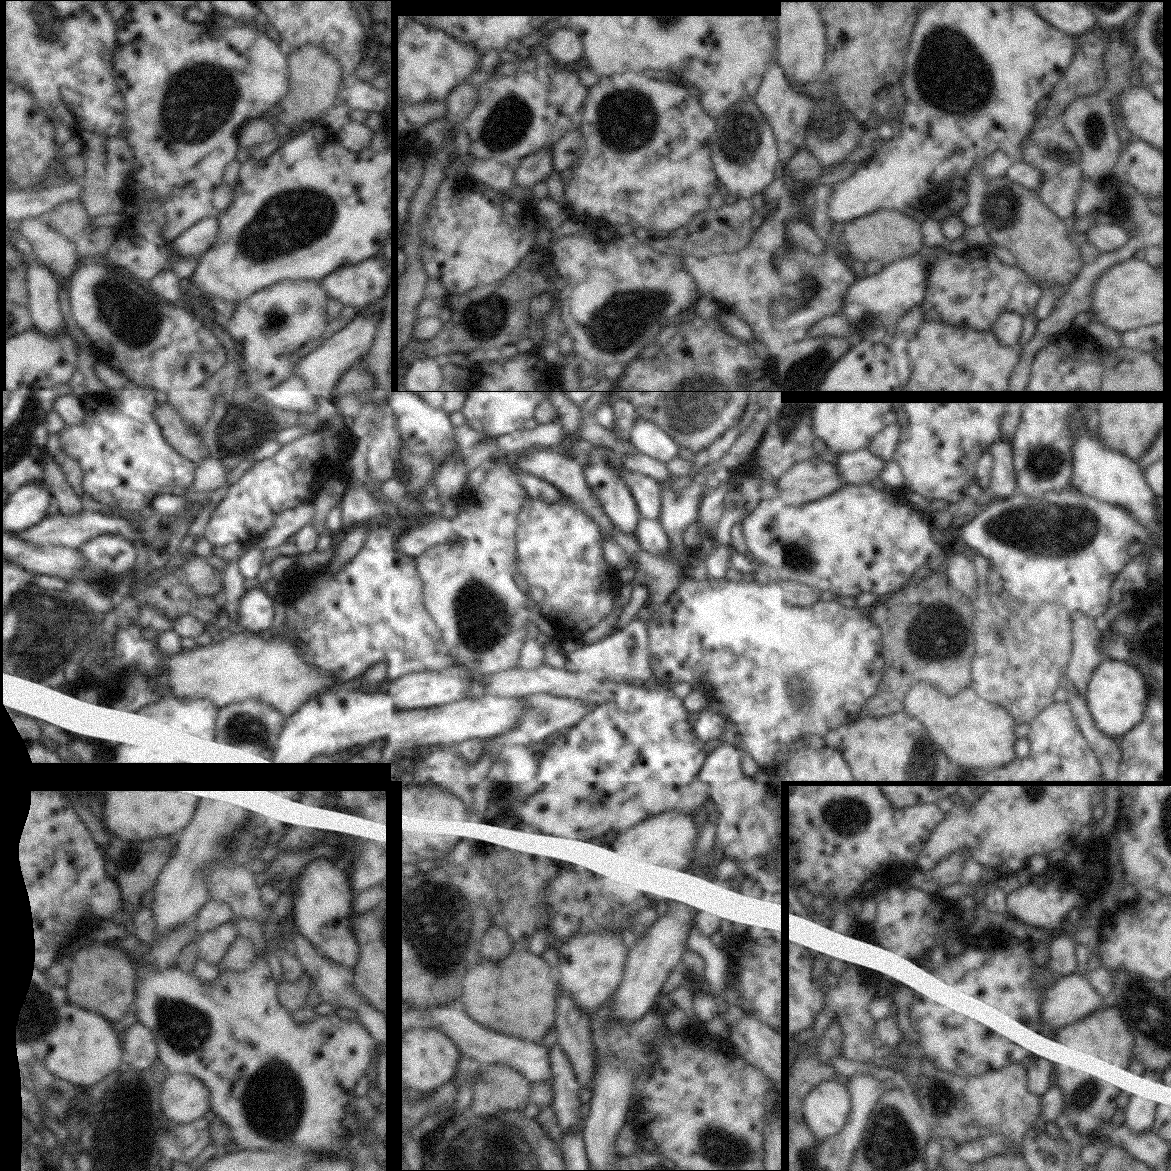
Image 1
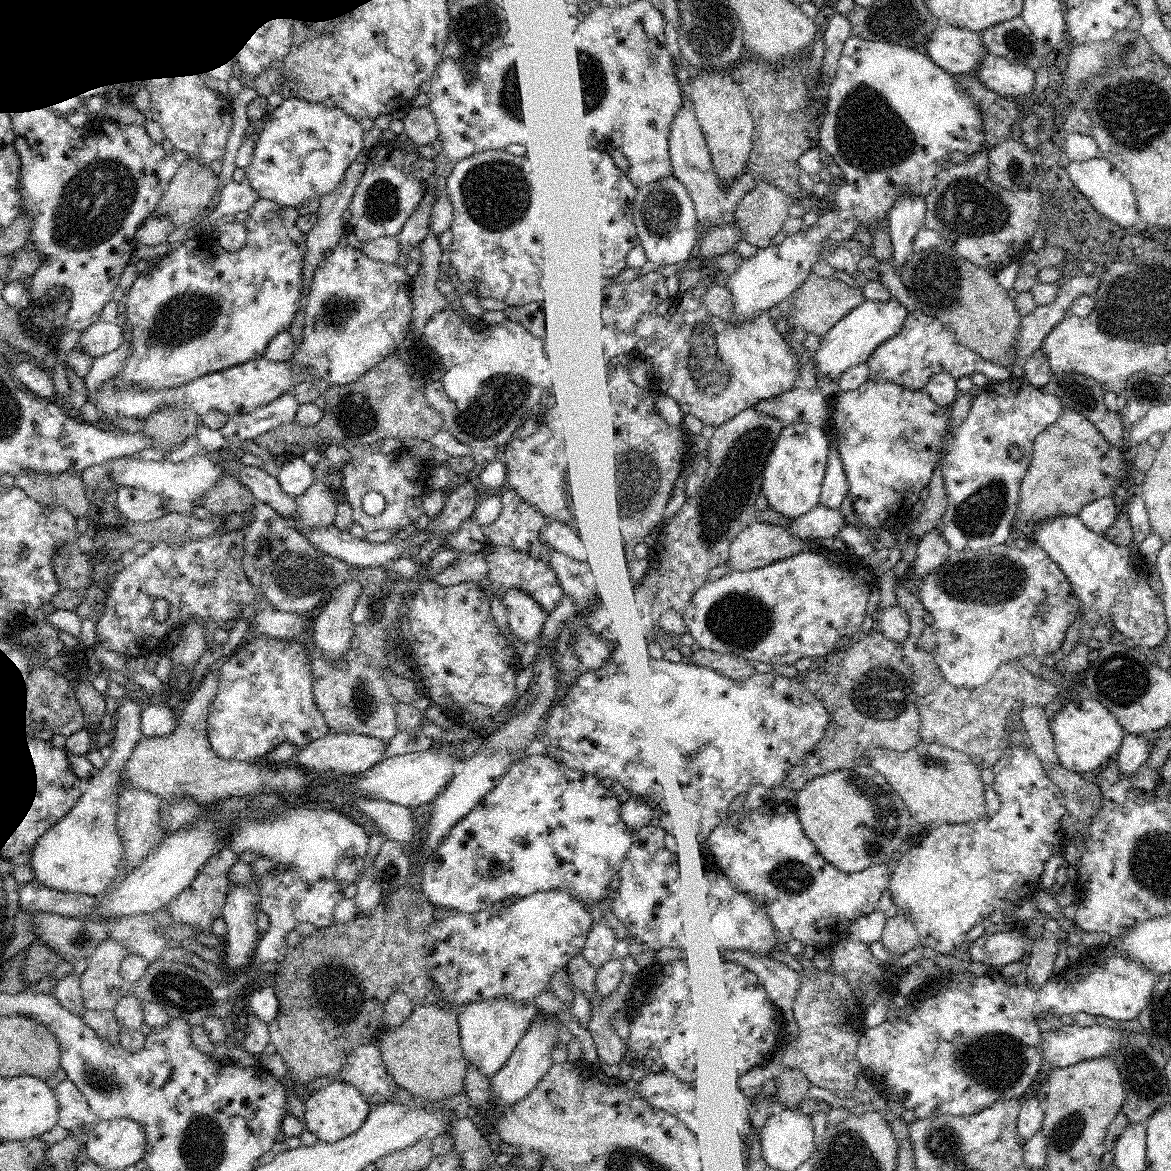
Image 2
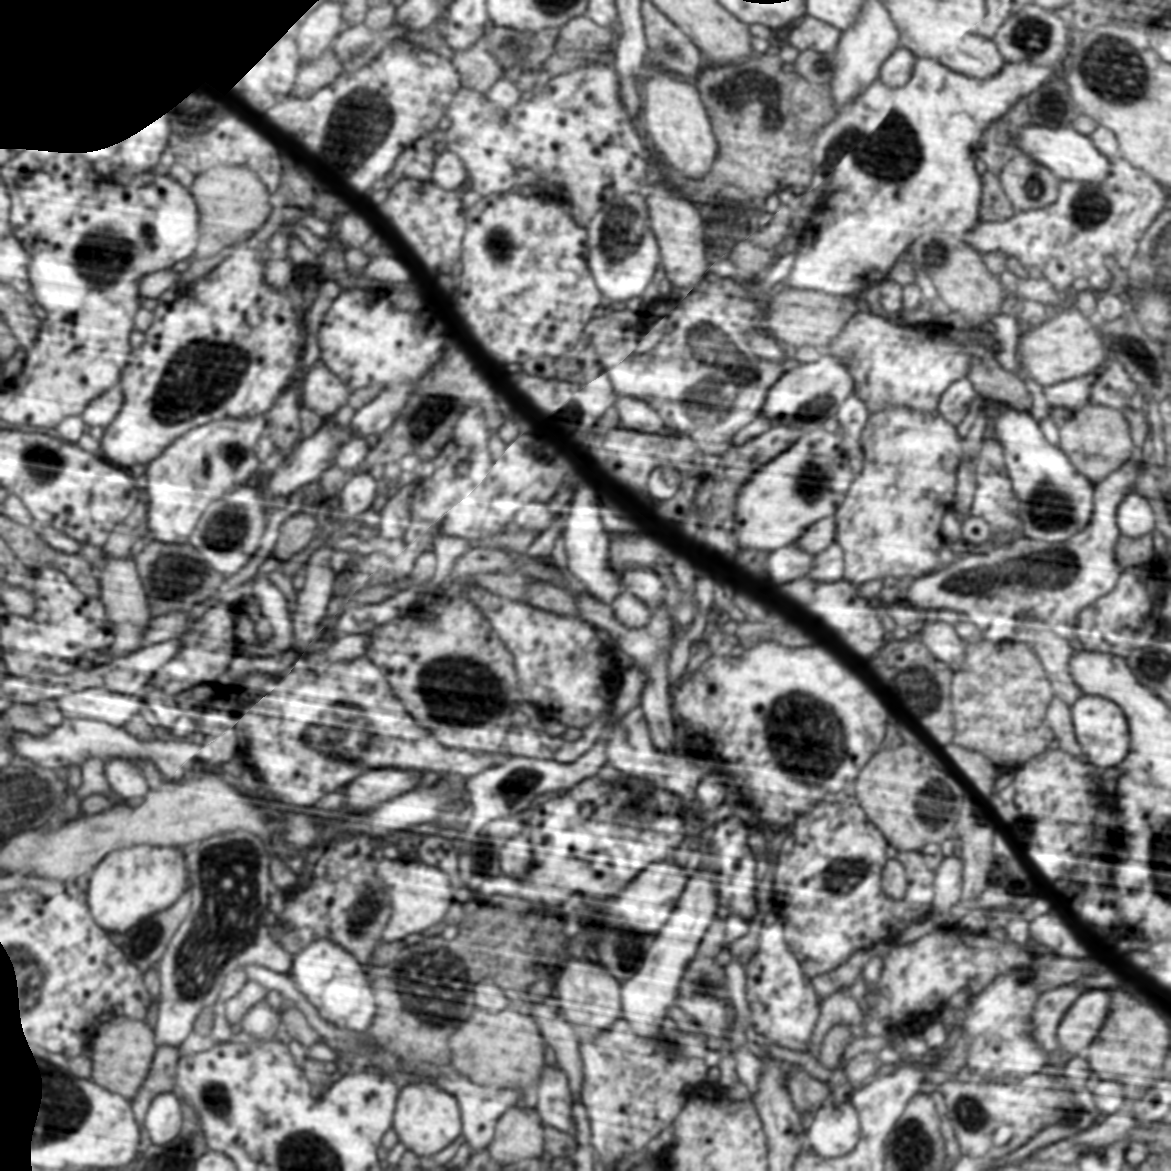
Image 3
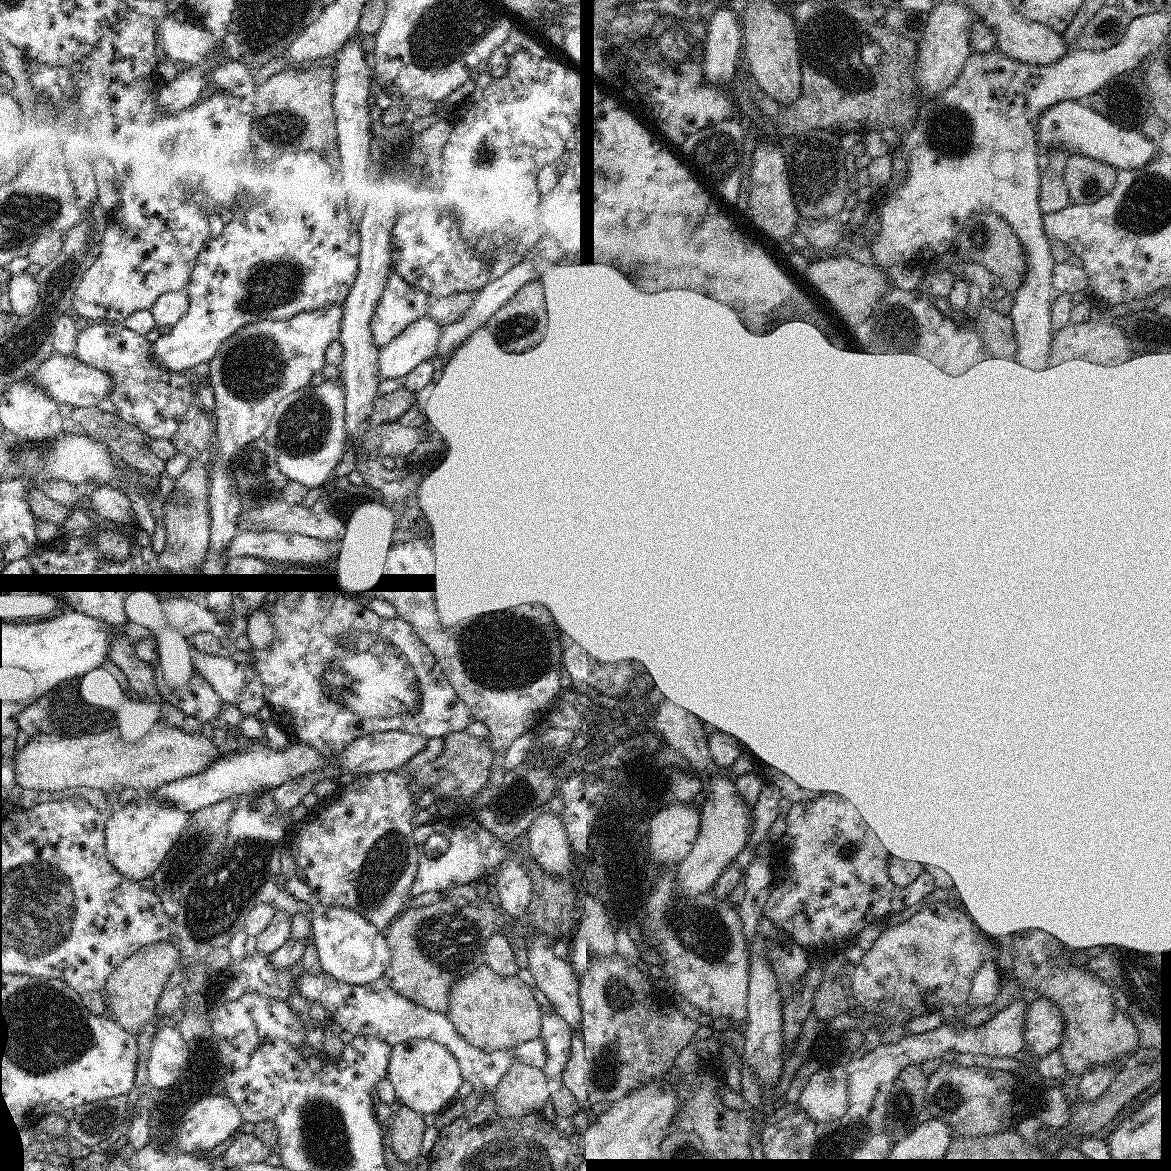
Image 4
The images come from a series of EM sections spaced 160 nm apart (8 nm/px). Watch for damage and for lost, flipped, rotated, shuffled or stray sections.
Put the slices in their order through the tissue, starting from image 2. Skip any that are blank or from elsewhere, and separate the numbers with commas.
2, 1, 3, 4

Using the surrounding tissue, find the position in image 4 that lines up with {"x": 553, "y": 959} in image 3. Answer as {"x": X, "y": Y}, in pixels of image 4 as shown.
{"x": 565, "y": 927}

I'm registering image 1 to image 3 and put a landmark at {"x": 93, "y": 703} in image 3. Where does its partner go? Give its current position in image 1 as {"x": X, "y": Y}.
{"x": 162, "y": 537}

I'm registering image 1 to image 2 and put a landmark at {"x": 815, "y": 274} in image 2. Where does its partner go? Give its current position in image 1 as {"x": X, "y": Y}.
{"x": 878, "y": 206}

